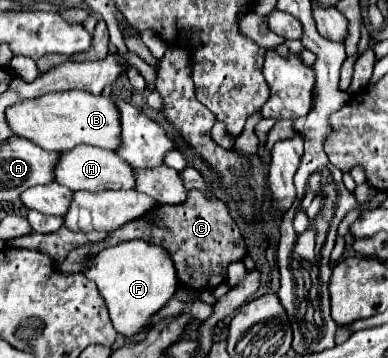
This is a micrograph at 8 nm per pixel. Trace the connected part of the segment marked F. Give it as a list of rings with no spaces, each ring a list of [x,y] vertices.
[[[134,239],[114,247],[102,249],[98,255],[88,259],[84,275],[98,285],[98,293],[104,299],[114,329],[124,337],[134,337],[152,323],[152,317],[170,301],[180,287],[174,261],[168,251],[160,245]]]

